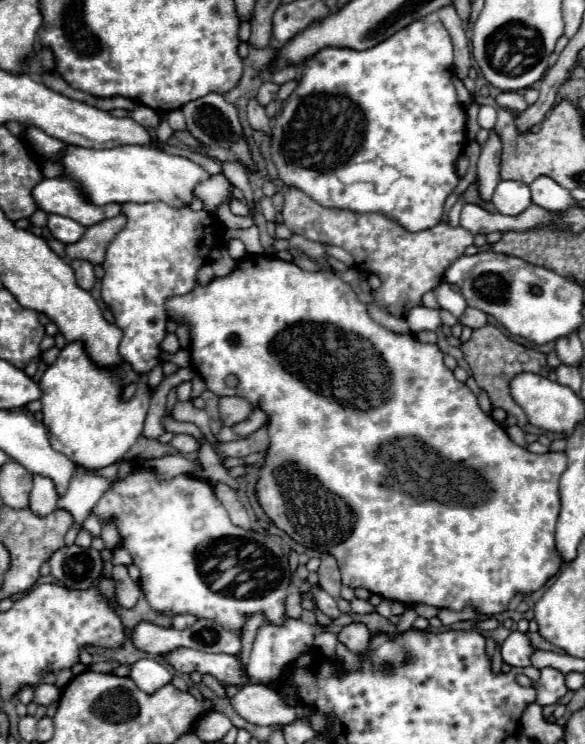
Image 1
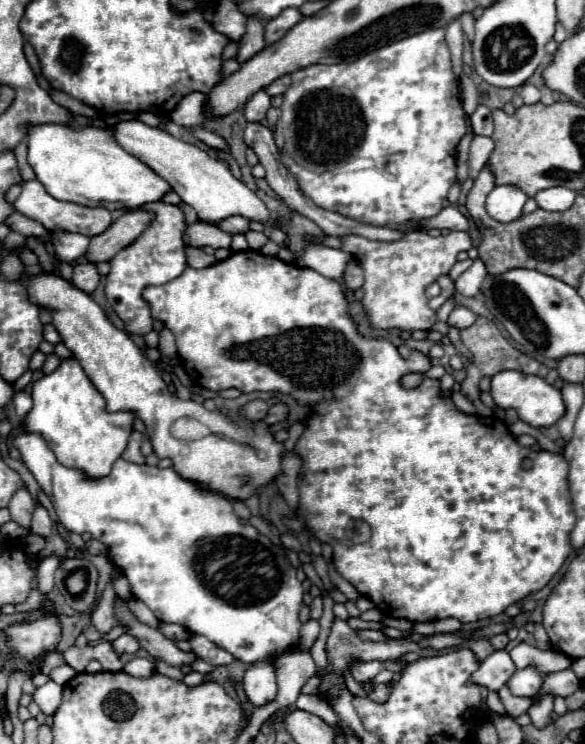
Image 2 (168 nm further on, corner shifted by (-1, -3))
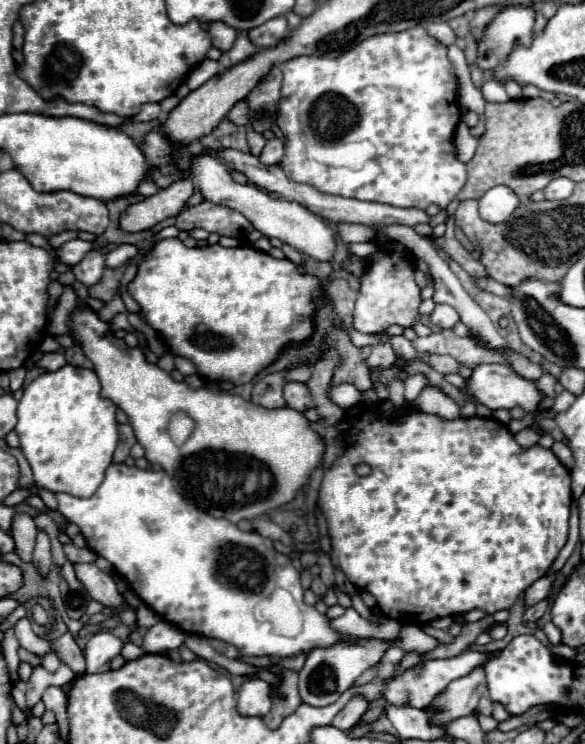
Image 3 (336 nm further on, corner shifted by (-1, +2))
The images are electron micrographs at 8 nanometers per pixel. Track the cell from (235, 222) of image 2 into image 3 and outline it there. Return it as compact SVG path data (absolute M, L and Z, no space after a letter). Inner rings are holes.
M203 199L199 205L183 209L177 215L175 225L181 231L191 231L195 227L201 227L209 233L235 237L235 239L245 239L253 231L253 225L245 215L241 215L225 205L211 203L207 199Z

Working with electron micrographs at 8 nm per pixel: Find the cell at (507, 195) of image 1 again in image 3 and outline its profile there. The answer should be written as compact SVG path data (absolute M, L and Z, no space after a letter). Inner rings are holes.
M499 185L489 189L479 199L479 215L487 223L503 223L509 219L517 205L519 197L511 189L505 189L505 185Z

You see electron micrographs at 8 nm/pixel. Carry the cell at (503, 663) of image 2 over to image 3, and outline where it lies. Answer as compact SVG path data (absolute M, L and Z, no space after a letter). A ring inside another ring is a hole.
M483 667L473 669L469 675L451 681L427 707L431 713L431 723L439 727L447 727L453 719L471 715L477 709L477 701L481 693L487 691Z

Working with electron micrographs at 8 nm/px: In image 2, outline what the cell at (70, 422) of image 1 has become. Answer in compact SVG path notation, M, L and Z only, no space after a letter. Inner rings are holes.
M71 356L61 360L53 374L33 384L33 410L25 416L25 430L41 434L63 466L79 468L89 478L109 474L113 462L121 458L133 432L133 412L107 412L103 394L89 382L81 364Z

